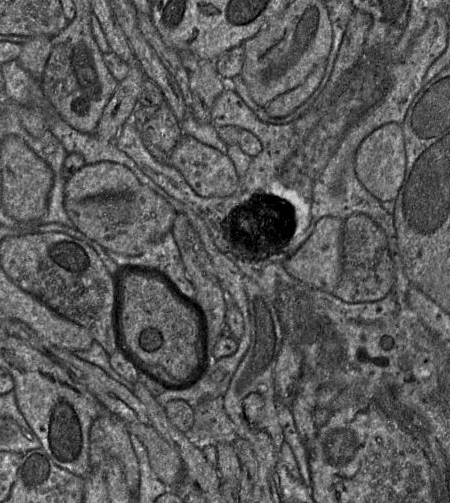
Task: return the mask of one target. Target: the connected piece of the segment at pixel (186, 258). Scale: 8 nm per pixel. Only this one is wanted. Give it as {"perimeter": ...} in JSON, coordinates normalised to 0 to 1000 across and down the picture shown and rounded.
{"perimeter":[[[396,423],[391,427],[382,451],[382,463],[400,499],[402,521],[407,523],[413,543],[433,575],[433,590],[429,592],[458,626],[462,648],[462,694],[467,700],[478,682],[493,668],[498,648],[502,646],[504,604],[500,598],[500,579],[476,545],[476,535],[442,467],[411,425]]]}

